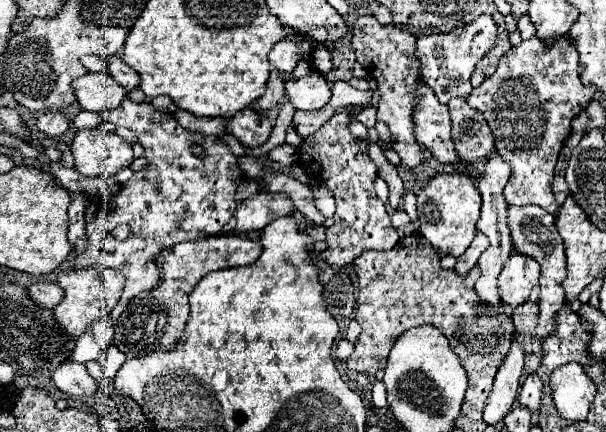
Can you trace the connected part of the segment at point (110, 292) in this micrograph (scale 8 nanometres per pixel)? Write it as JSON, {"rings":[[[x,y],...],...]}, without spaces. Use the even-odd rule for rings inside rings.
{"rings":[[[91,266],[91,268],[83,268],[83,270],[73,268],[67,272],[59,272],[57,282],[65,290],[65,298],[55,308],[55,320],[57,320],[57,324],[61,324],[61,330],[67,332],[67,336],[71,340],[77,340],[77,336],[81,336],[81,332],[85,332],[85,328],[89,324],[93,324],[93,320],[99,320],[101,316],[107,316],[113,310],[113,306],[121,298],[125,280],[127,278],[123,272],[111,270],[105,266]]]}

